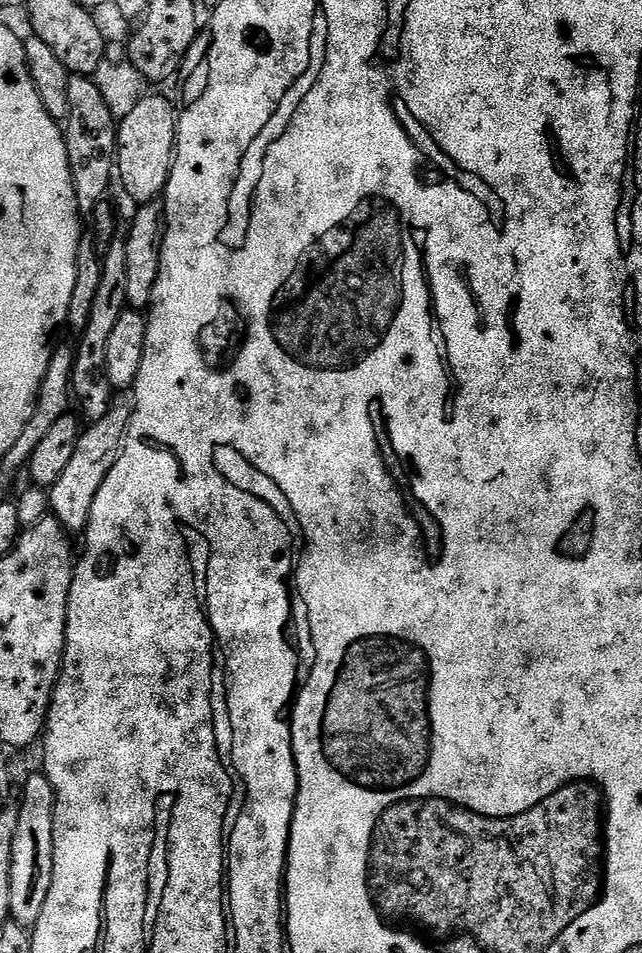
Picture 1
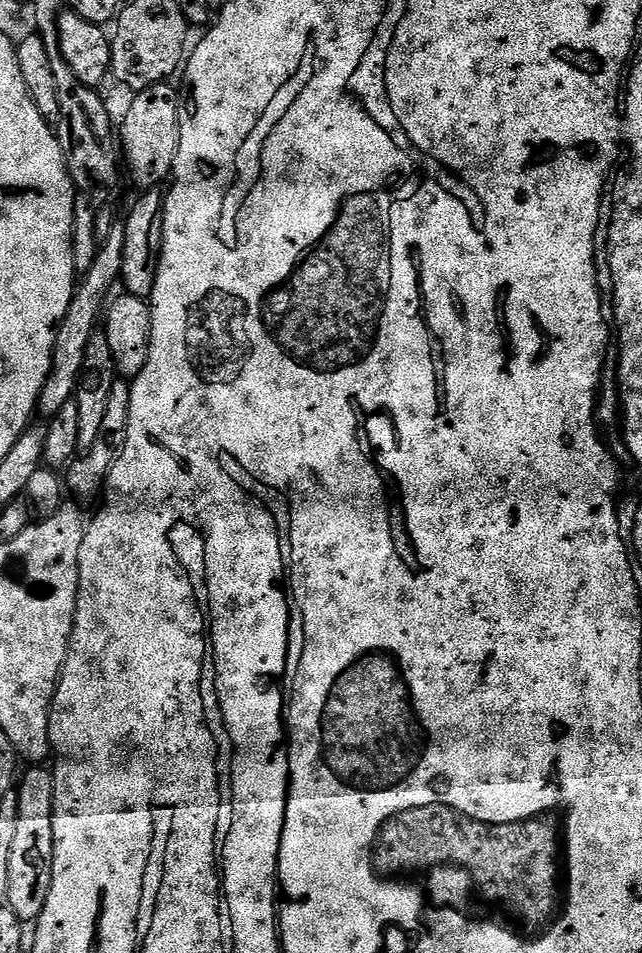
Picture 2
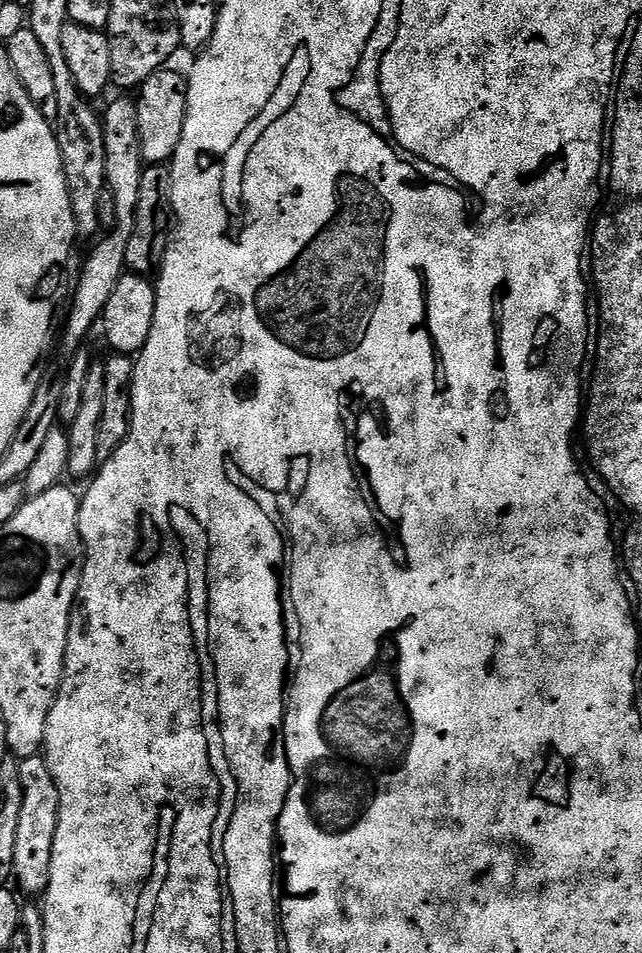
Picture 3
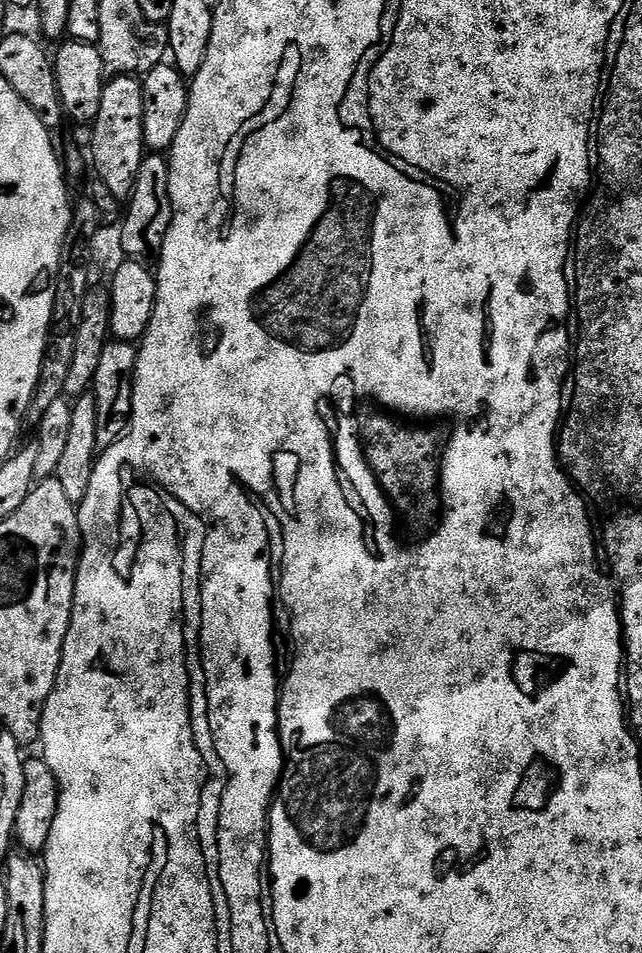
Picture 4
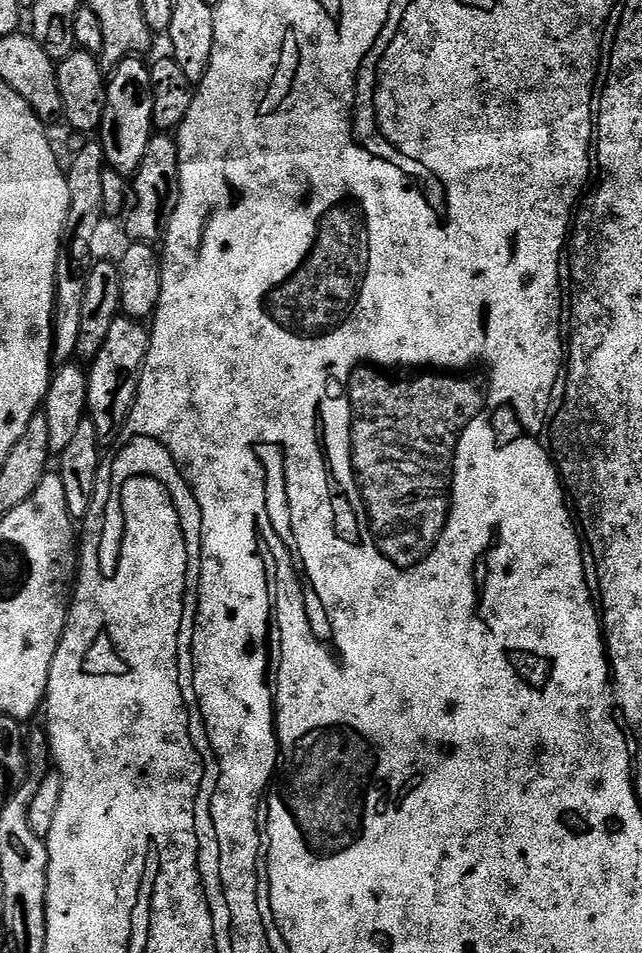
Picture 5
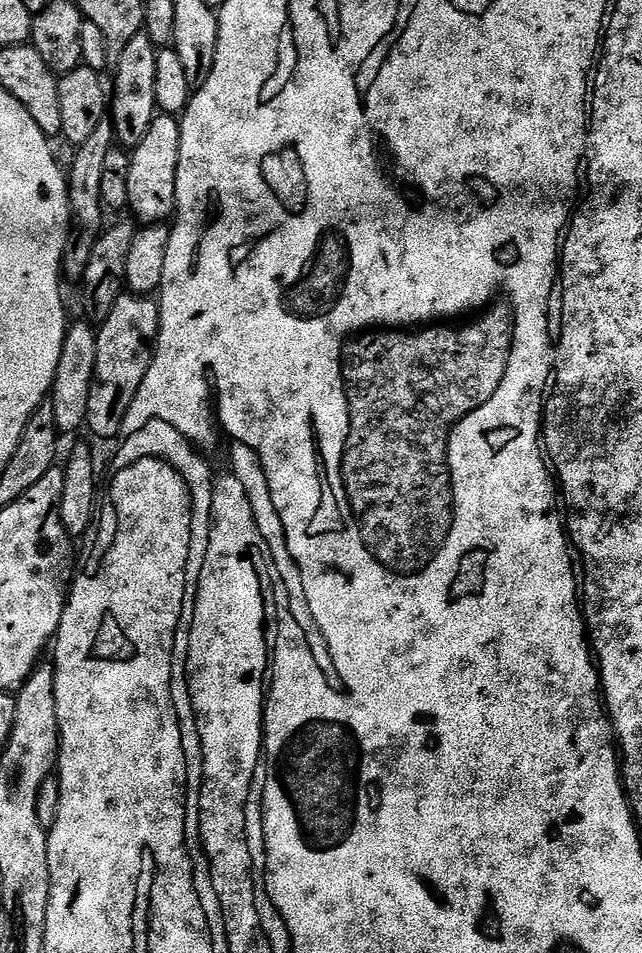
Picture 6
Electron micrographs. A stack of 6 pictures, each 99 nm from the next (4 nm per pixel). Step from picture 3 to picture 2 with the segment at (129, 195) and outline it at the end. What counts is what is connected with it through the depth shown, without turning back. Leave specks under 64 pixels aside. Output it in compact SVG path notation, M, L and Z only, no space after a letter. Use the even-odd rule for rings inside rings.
M117 222L107 229L108 237L103 237L99 245L94 266L83 273L82 279L77 283L76 291L72 294L72 301L66 310L66 314L56 325L56 341L52 347L52 365L50 374L42 386L42 394L38 405L41 417L51 418L66 406L76 395L76 376L82 370L82 358L86 358L86 346L90 338L101 327L102 317L106 312L106 305L109 303L108 291L112 283L120 280L122 270L122 250L124 249L124 226Z

